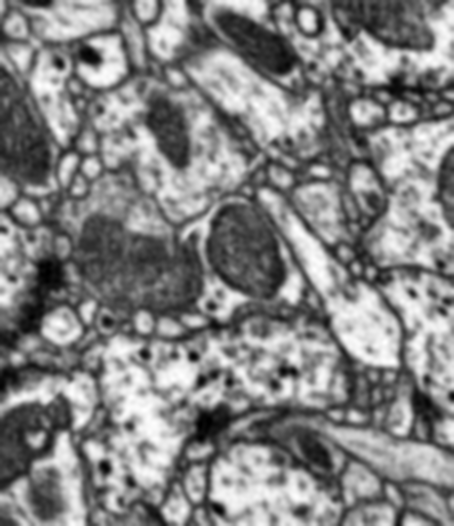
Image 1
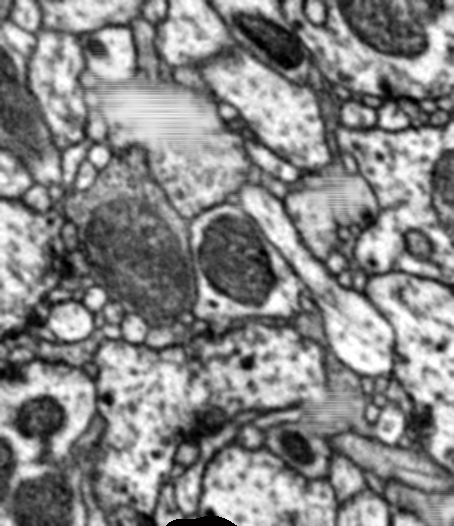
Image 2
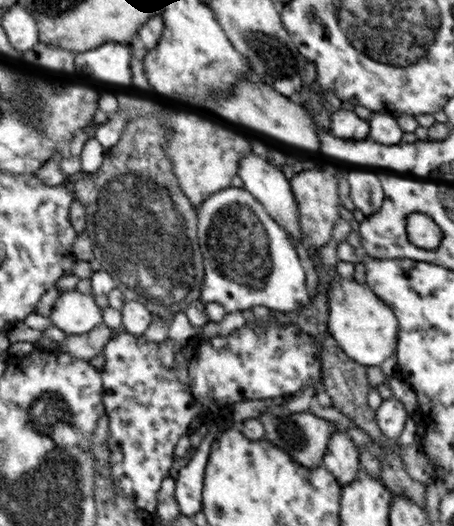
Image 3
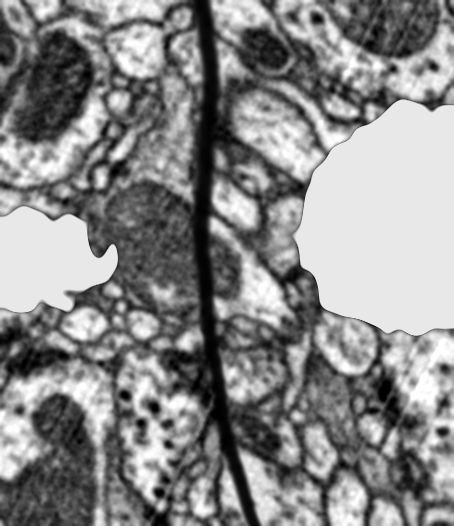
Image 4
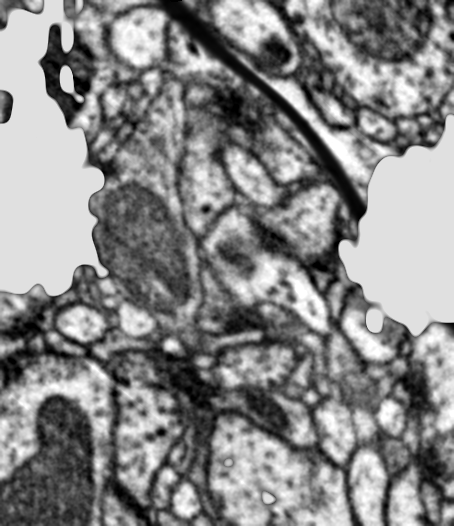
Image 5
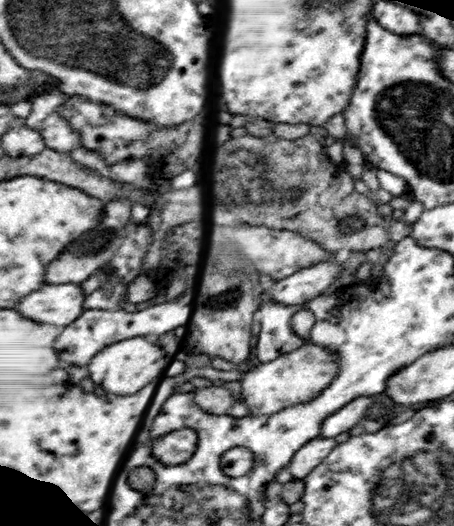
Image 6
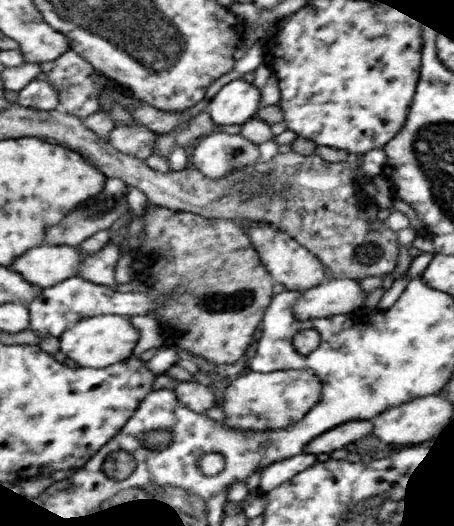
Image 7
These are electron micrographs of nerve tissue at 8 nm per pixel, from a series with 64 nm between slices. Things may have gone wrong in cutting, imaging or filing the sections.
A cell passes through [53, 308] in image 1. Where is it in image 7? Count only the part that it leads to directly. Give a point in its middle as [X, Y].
[237, 101]

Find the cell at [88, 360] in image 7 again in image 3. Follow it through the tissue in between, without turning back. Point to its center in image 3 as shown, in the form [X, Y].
[368, 332]

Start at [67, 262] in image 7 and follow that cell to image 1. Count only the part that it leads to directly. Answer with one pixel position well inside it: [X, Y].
[359, 483]

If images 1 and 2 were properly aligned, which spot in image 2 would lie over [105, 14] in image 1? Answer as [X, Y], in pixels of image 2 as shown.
[112, 7]

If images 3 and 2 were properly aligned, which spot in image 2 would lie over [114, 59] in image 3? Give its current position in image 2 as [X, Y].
[121, 40]

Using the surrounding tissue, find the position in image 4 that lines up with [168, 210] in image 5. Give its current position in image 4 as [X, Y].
[186, 209]

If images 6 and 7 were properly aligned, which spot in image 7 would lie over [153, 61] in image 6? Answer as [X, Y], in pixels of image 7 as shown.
[170, 42]

